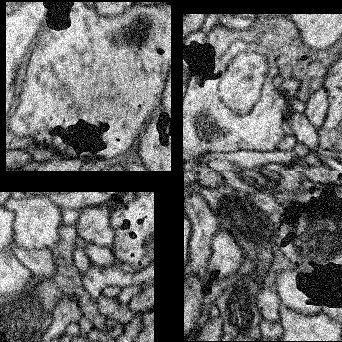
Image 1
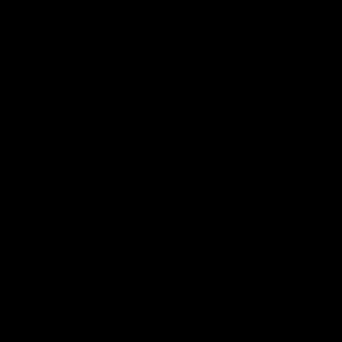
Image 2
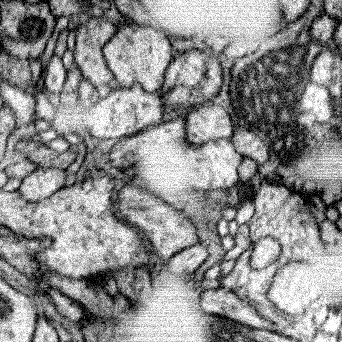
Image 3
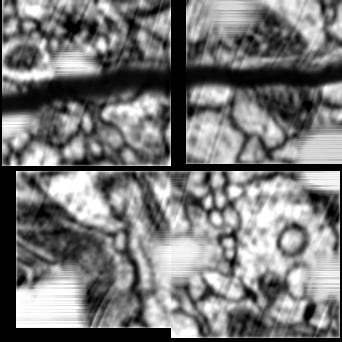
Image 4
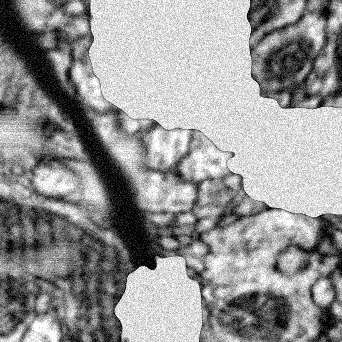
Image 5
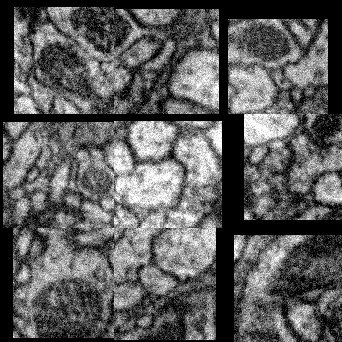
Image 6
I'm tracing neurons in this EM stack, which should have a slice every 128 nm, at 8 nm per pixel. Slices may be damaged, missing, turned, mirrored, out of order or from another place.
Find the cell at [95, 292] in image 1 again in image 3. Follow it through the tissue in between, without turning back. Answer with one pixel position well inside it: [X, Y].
[58, 75]

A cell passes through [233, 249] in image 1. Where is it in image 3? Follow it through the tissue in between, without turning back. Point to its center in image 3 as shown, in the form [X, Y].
[316, 99]

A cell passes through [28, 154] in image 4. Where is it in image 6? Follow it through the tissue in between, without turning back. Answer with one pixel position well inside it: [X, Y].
[331, 190]

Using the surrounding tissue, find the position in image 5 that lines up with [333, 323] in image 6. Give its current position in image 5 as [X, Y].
[20, 309]

